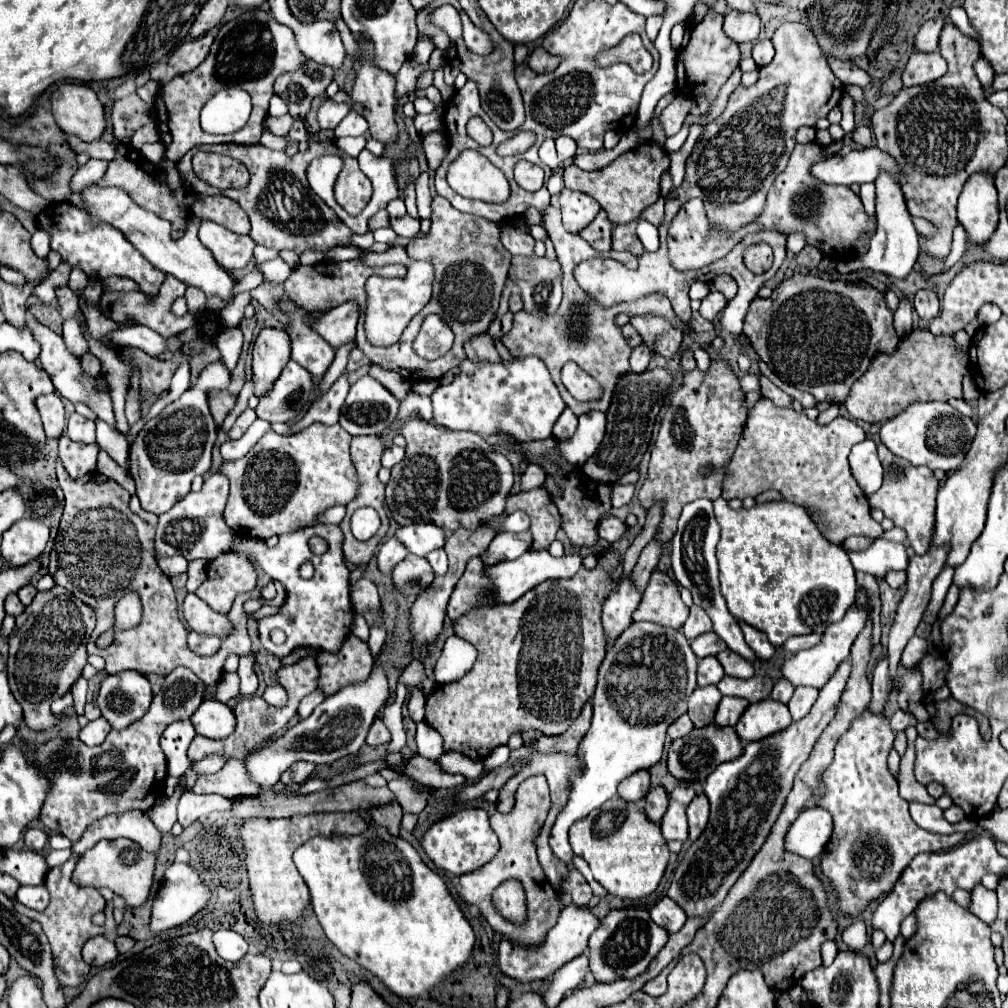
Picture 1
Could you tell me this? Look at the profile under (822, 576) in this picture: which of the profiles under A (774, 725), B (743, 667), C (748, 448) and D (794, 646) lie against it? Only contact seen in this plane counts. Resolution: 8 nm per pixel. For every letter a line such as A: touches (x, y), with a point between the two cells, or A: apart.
A: apart
B: apart
C: touches (825, 536)
D: touches (800, 635)

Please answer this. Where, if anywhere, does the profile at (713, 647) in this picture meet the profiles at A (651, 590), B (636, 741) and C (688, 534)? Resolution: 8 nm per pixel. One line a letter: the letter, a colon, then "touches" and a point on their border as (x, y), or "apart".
A: apart
B: touches (693, 650)
C: touches (721, 638)

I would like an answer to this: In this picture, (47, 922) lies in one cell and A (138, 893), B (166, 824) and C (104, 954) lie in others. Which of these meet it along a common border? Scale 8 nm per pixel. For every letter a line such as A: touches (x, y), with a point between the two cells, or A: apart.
A: touches (77, 883)
B: apart
C: touches (83, 946)

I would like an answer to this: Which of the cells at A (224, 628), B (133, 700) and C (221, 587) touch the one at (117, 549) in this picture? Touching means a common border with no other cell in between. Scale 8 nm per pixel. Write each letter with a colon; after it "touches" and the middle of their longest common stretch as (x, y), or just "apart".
A: touches (230, 624)
B: touches (128, 669)
C: touches (236, 597)

